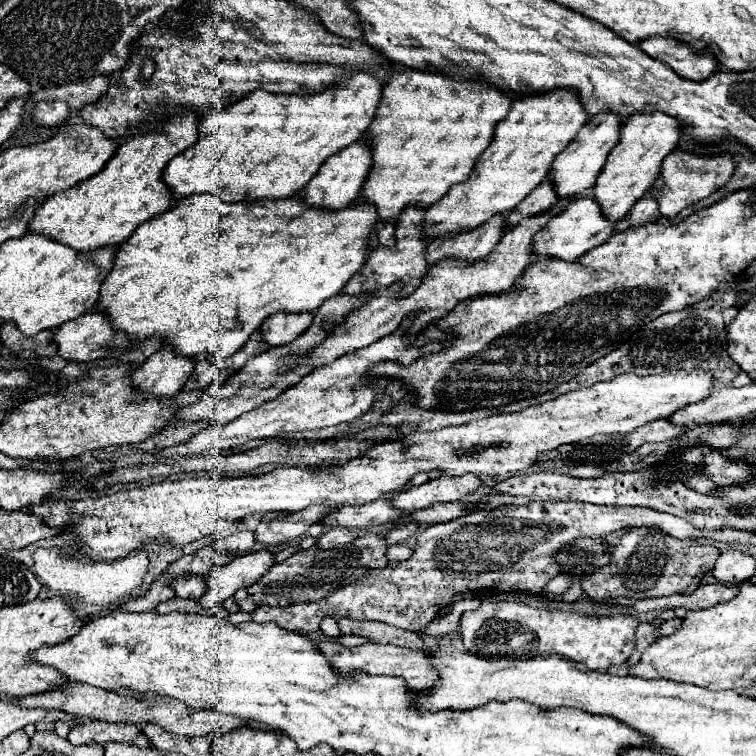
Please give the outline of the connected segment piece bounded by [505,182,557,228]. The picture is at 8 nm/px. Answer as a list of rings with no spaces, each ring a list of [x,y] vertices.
[[[549,182],[539,184],[521,204],[517,204],[517,208],[513,208],[513,212],[507,214],[505,226],[509,228],[513,224],[519,224],[521,218],[537,216],[537,212],[545,212],[545,208],[551,208],[553,204],[557,204],[557,194],[553,186]]]

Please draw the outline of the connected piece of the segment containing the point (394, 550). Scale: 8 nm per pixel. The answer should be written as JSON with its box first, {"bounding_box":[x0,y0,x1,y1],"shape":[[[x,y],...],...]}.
{"bounding_box":[389,544,413,564],"shape":[[[393,544],[389,548],[389,564],[399,564],[403,560],[409,560],[411,554],[413,554],[413,550],[409,546],[405,546],[405,544]]]}

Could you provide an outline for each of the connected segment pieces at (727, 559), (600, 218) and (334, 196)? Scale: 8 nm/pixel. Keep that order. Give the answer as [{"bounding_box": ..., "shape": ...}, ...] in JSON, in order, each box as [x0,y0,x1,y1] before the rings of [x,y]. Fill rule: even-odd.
[{"bounding_box":[713,548,755,584],"shape":[[[737,548],[725,550],[713,568],[713,576],[723,584],[741,584],[745,580],[751,580],[753,572],[755,560]]]},{"bounding_box":[533,198,615,262],"shape":[[[577,198],[573,204],[569,204],[569,208],[565,208],[565,212],[553,216],[553,220],[545,224],[537,236],[533,236],[533,252],[537,252],[537,256],[551,256],[573,262],[591,248],[603,244],[611,236],[613,228],[615,224],[601,214],[601,208],[593,198]]]},{"bounding_box":[305,140,371,208],"shape":[[[367,140],[355,142],[351,146],[347,146],[345,150],[333,154],[321,168],[319,172],[313,176],[313,180],[305,186],[305,200],[309,200],[309,204],[313,204],[313,208],[345,208],[345,204],[353,204],[353,200],[359,198],[361,192],[361,184],[367,178],[371,166],[371,154],[369,154],[369,146]]]}]

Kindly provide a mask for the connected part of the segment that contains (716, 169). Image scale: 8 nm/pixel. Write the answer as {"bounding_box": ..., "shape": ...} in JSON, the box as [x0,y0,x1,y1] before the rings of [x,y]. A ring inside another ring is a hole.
{"bounding_box":[649,150,733,218],"shape":[[[673,150],[669,156],[665,156],[661,164],[661,172],[657,174],[657,180],[653,182],[653,188],[649,188],[657,204],[659,204],[659,216],[663,218],[675,218],[683,208],[705,200],[715,190],[725,186],[729,182],[729,176],[733,174],[733,162],[731,156],[725,154],[723,158],[701,158],[683,150]]]}

